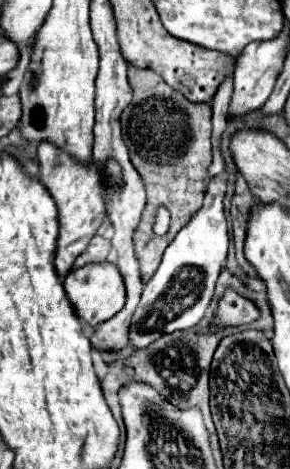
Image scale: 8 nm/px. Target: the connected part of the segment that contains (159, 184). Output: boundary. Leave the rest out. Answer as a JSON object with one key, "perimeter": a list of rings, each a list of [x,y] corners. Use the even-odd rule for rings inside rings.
{"perimeter":[[[129,65],[129,85],[133,89],[133,101],[127,105],[127,111],[123,111],[121,125],[131,163],[139,171],[147,189],[147,205],[133,233],[141,281],[147,283],[159,267],[165,247],[203,205],[203,195],[207,191],[207,183],[211,181],[207,175],[207,167],[211,165],[211,107],[205,103],[187,101],[155,71]],[[161,205],[171,211],[171,227],[167,235],[157,237],[153,233],[153,221],[155,211]]]}

